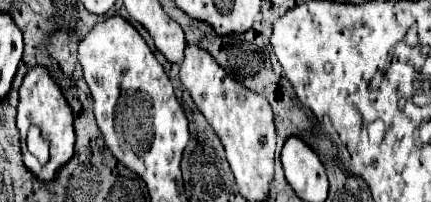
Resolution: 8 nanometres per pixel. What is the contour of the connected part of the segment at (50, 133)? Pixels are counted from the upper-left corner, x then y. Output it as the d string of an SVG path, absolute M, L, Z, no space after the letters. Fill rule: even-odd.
M33 67L29 69L29 73L23 79L21 91L19 91L19 115L17 115L17 127L21 133L21 155L23 155L23 163L25 167L39 179L39 181L53 181L55 173L73 157L73 143L75 143L75 131L73 131L73 111L69 107L69 103L65 101L63 93L59 91L59 85L55 83L55 79L47 73L45 67ZM35 123L41 129L43 139L49 141L51 145L51 153L49 153L49 161L45 163L45 167L39 165L37 157L31 155L27 151L25 137L27 137L27 129L29 125Z

